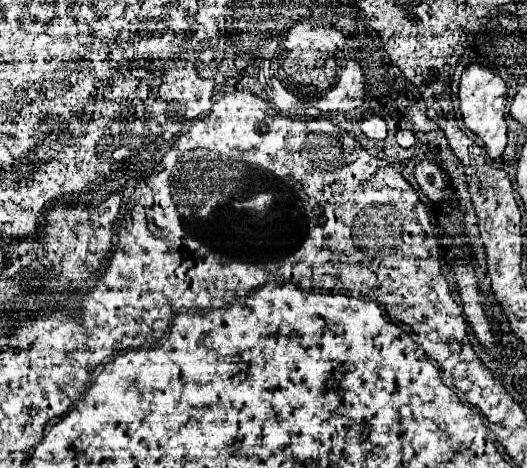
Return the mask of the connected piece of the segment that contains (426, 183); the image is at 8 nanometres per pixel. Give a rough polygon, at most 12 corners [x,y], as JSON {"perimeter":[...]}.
{"perimeter":[[433,162],[415,164],[419,190],[433,202],[445,200],[445,180]]}

